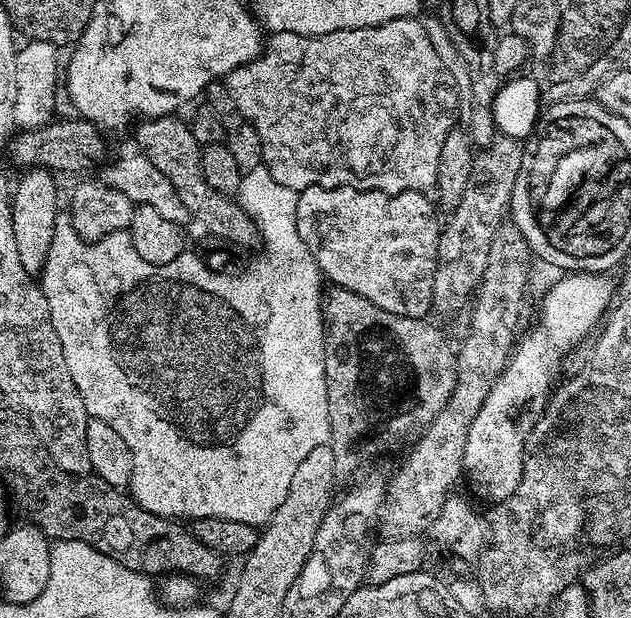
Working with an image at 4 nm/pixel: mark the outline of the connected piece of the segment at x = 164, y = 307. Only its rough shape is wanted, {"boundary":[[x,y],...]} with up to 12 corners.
{"boundary":[[68,218],[39,283],[156,516],[264,526],[330,443],[321,268]]}

